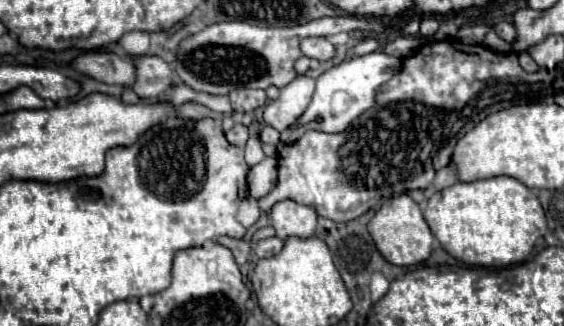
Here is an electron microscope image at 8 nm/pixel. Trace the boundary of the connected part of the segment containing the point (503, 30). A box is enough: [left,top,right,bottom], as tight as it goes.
[497,21,515,43]

